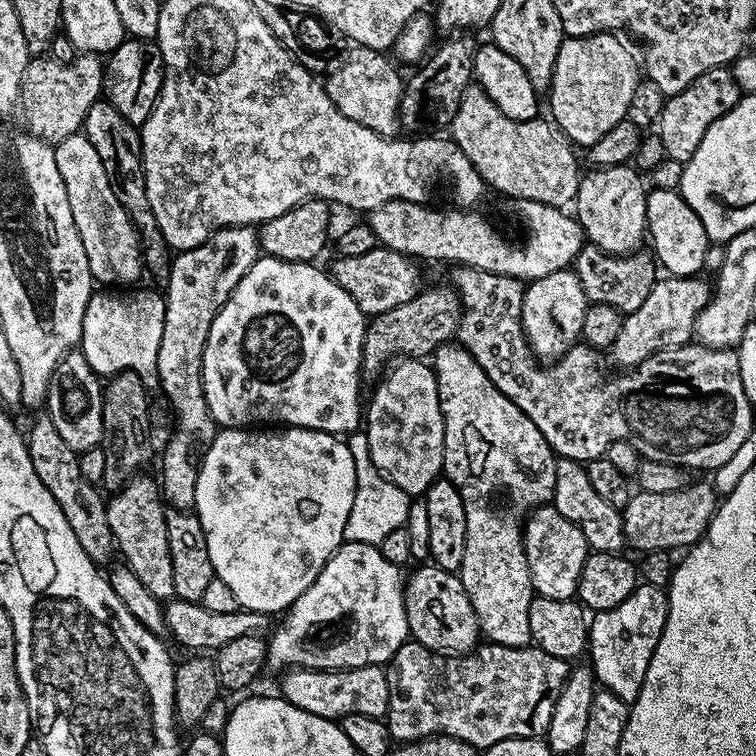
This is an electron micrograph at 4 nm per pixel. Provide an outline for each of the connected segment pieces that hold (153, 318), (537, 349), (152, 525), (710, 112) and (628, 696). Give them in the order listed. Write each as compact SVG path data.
M140 287L131 290L93 291L82 318L78 351L86 358L86 362L94 365L97 373L115 374L131 370L139 374L145 388L152 390L160 383L158 346L162 346L166 310L164 297L159 291L151 292L148 288Z
M573 269L555 271L545 278L531 281L524 291L521 324L533 353L542 360L557 360L567 353L581 337L582 322L589 303Z
M141 474L111 499L107 501L106 522L110 522L115 551L124 559L121 560L123 567L132 571L154 598L161 602L173 599L176 596L174 562L170 562L170 538L166 538L168 512L159 483Z
M723 67L702 74L694 82L690 82L686 90L667 97L663 101L664 109L660 112L660 127L658 127L667 159L681 162L689 160L698 150L699 143L706 135L706 130L710 130L710 126L718 122L718 118L722 118L729 112L738 103L741 95L738 82L732 77L731 71Z
M640 582L630 598L626 598L626 602L618 602L618 606L597 612L591 617L586 652L589 657L592 655L590 667L596 673L599 687L603 691L613 692L629 706L636 701L650 666L650 658L654 658L658 638L662 638L667 613L667 591Z

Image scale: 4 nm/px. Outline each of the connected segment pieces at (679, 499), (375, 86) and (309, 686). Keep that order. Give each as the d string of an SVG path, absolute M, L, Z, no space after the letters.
M711 483L695 484L679 488L670 494L650 494L649 492L637 491L623 508L624 538L629 545L637 548L637 553L666 552L669 550L687 550L704 537L704 531L710 526L713 516L718 507L718 493Z
M359 46L351 49L348 61L341 68L327 73L326 87L330 102L338 106L346 118L374 130L380 136L391 137L397 131L400 114L400 96L404 93L405 81L396 73L397 65L387 60L384 52Z
M367 664L361 668L341 668L334 672L294 668L285 671L283 676L284 681L278 689L279 695L310 714L335 721L346 714L366 714L381 718L388 715L390 686L387 671L381 665Z

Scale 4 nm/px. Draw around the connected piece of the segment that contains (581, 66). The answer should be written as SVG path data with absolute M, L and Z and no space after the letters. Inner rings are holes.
M595 32L593 36L569 36L562 42L558 50L558 58L554 62L554 78L546 93L546 108L549 108L551 119L557 128L572 141L573 145L591 146L602 138L602 134L614 130L618 122L628 115L628 107L636 96L642 81L642 68L632 57L632 52L619 40L619 35L612 32Z

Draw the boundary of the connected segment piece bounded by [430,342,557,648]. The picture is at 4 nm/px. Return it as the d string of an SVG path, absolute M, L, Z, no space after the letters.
M449 342L441 344L430 360L436 373L440 409L444 415L443 475L462 494L466 506L466 555L458 573L462 586L474 606L481 633L491 643L526 648L532 644L530 602L534 595L530 570L524 553L524 525L530 513L552 499L556 461L552 447L542 438L538 426L518 410L518 406L474 362L466 349Z

